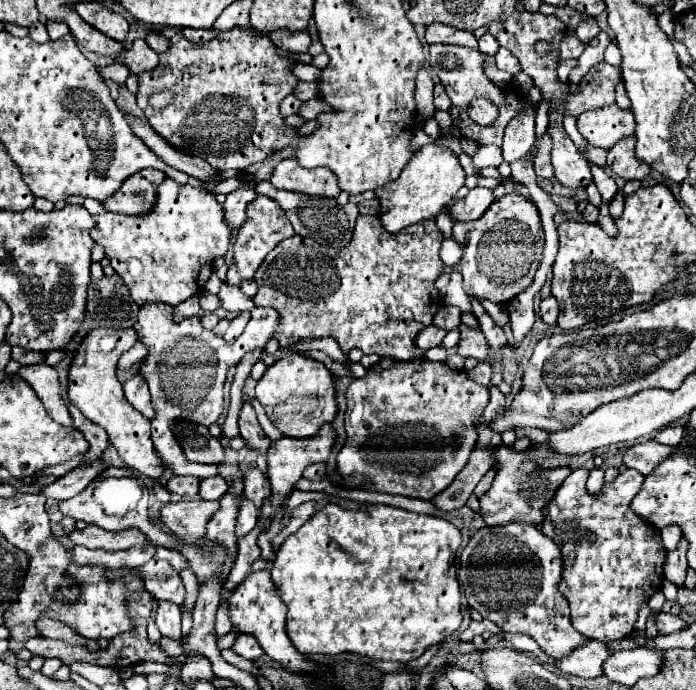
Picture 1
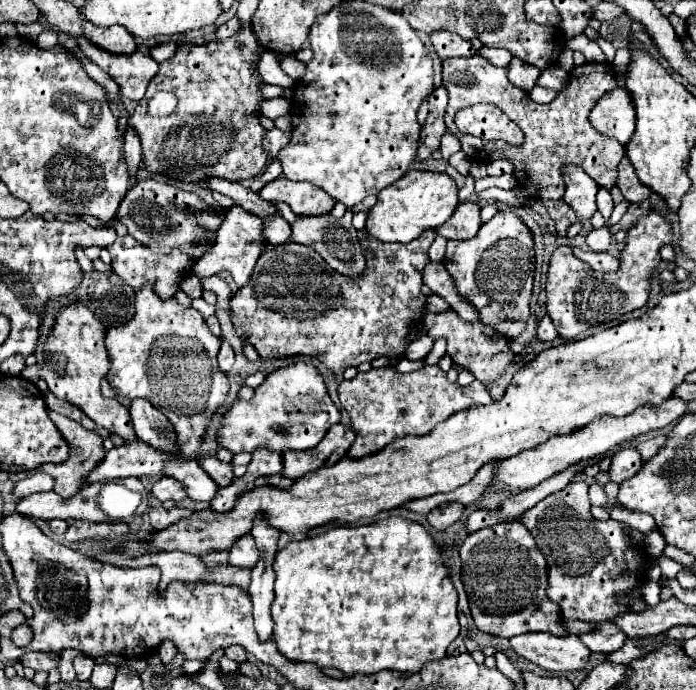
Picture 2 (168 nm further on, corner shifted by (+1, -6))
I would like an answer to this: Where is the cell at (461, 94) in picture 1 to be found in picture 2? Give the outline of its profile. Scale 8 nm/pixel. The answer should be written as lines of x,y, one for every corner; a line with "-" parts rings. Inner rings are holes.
481,55
473,57
459,57
459,59
447,59
443,61
443,85
449,91
449,105
445,113
445,125
447,131
451,131
461,141
461,151
475,163
487,163
495,159
509,159
515,167
515,179
529,179
528,185
523,185
529,191
531,197
539,199
561,199
565,193
563,183
563,169
567,165
579,165
599,187
613,189
617,183
617,165
625,157
625,149
617,139
609,139
601,133
597,133
589,123
589,113
593,105
605,95
605,89
615,89
617,79
611,67
601,63
585,63
573,69
573,75
569,77
569,83
563,91
557,93
557,97
547,103
539,105
531,101
531,97
513,87
507,79
507,69
499,69
491,65
-
473,103
491,103
499,107
507,117
511,117
513,123
517,123
525,135
523,147
513,147
505,141
491,141
487,143
481,137
473,137
467,133
461,133
455,127
455,113
471,107

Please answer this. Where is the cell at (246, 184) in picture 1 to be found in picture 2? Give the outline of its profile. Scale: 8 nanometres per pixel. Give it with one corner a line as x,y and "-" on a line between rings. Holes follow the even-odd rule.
233,205
227,211
227,215
217,231
215,245
211,247
209,253
205,253
195,263
193,273
197,277
211,277
211,275
217,275
219,271
229,271
233,275
233,281
237,283
237,287
245,287
245,283
249,281
249,277
253,273
253,267
255,267
259,255
265,249
265,237
261,237
261,227
263,227
263,221
257,215
245,211
243,207

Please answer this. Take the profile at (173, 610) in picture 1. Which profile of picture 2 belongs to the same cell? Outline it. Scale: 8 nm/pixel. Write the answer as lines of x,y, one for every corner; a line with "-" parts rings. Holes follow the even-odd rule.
163,641
161,647
159,647
159,651
157,651
157,655
161,657
163,665
169,665
175,659
175,655
177,655
177,647
171,641

